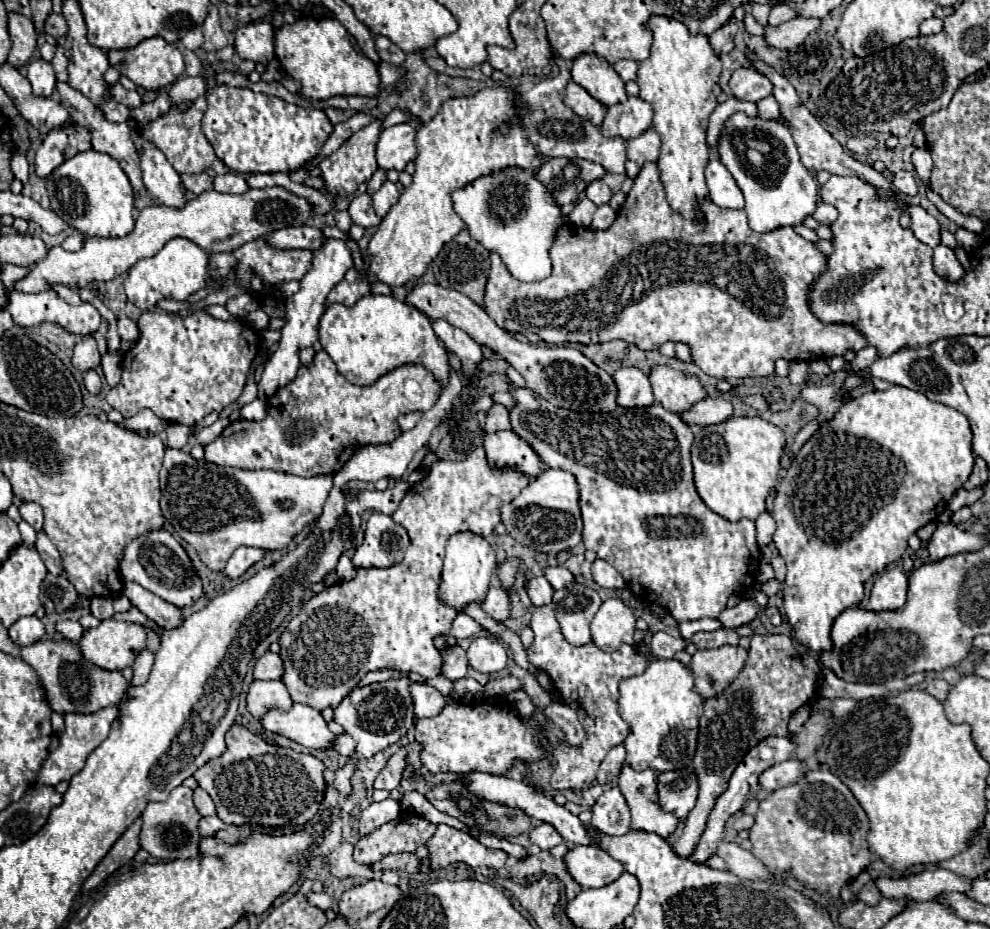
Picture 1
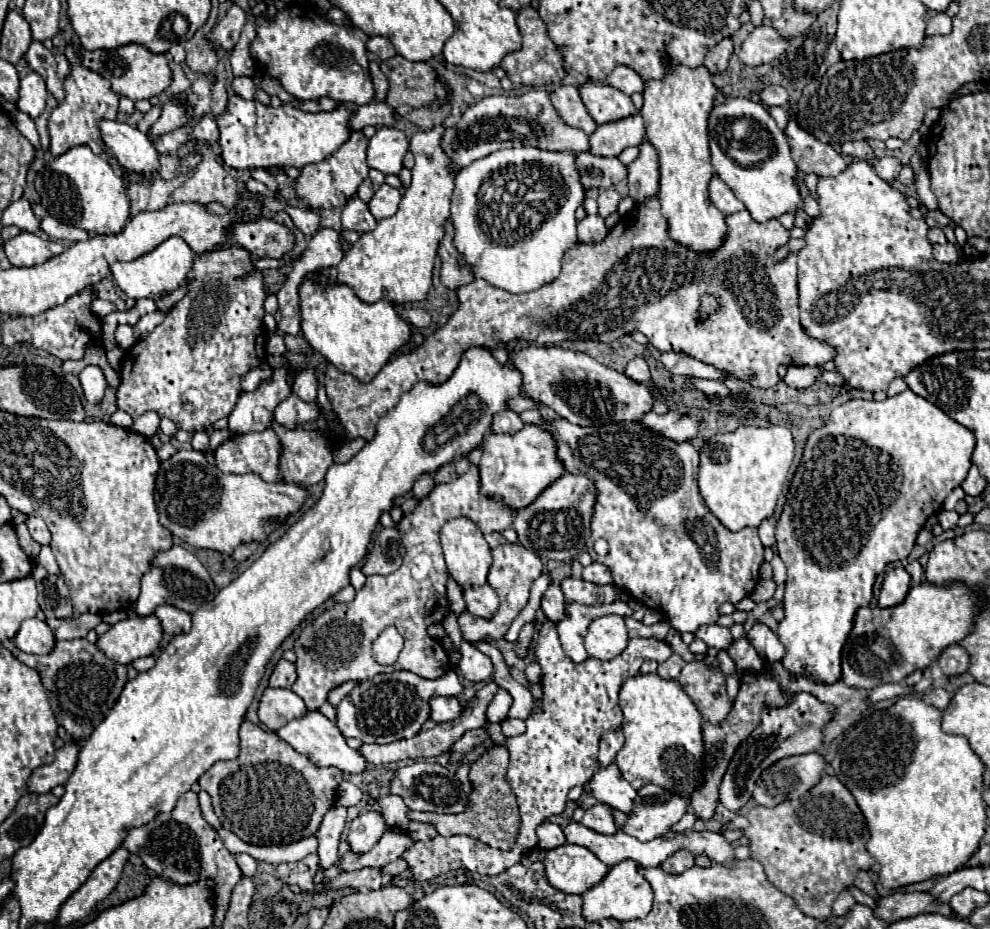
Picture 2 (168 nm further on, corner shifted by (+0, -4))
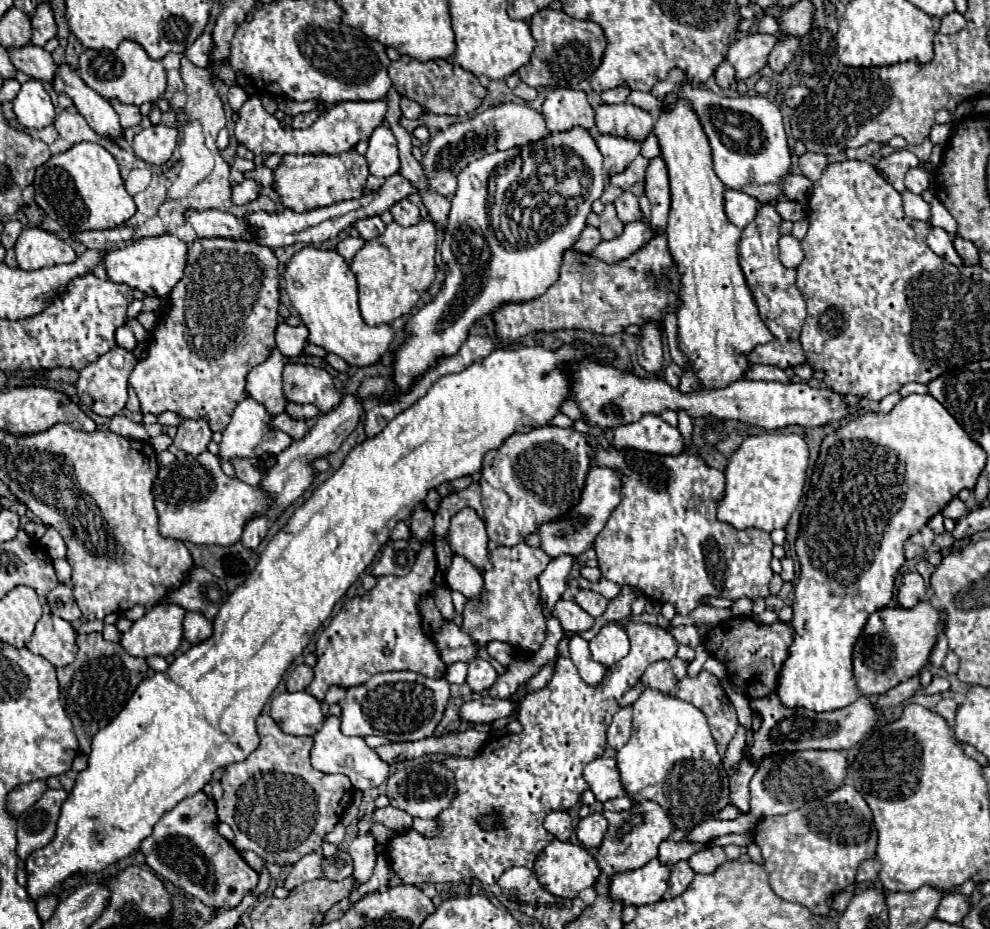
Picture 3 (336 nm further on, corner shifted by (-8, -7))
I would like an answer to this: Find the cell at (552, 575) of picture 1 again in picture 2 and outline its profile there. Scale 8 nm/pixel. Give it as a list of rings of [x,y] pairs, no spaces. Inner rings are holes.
[[[566,578],[562,582],[562,592],[566,600],[586,604],[586,606],[616,602],[616,590],[612,586],[598,586],[598,584],[576,580],[576,578]]]

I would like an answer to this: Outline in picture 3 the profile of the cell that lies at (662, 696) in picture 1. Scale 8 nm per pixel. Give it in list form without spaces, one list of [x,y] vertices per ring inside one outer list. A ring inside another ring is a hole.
[[[646,689],[632,709],[632,737],[616,755],[628,797],[634,801],[658,801],[678,829],[694,827],[724,809],[730,803],[728,773],[704,713],[656,689]]]

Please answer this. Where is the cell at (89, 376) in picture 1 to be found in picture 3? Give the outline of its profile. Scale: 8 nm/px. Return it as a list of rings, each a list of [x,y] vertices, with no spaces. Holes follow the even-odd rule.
[[[112,347],[106,355],[102,355],[98,361],[90,363],[88,367],[84,367],[80,371],[80,377],[76,381],[76,389],[80,395],[80,401],[86,403],[94,413],[102,415],[102,417],[112,417],[118,415],[124,405],[126,405],[126,387],[128,387],[128,377],[136,365],[136,357],[134,353],[122,349],[122,347]]]

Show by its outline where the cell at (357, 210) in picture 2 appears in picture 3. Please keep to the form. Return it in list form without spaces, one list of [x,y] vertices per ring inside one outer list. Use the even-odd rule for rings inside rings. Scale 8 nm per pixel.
[[[374,215],[374,217],[364,217],[364,219],[356,221],[354,227],[360,231],[362,239],[366,239],[366,241],[368,241],[368,239],[374,239],[374,237],[378,237],[378,235],[382,235],[384,229],[386,229],[386,225],[382,223],[382,219],[380,219],[378,215]]]

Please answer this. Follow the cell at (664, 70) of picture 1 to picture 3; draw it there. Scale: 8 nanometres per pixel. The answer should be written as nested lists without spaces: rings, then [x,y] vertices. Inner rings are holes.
[[[680,99],[676,101],[676,105],[672,105],[672,109],[662,109],[662,115],[658,117],[654,125],[654,135],[658,137],[662,159],[666,161],[668,175],[670,175],[672,205],[670,205],[670,215],[668,215],[666,237],[668,237],[670,253],[682,275],[682,289],[680,289],[682,305],[676,313],[678,315],[678,343],[680,343],[680,349],[694,363],[702,389],[726,387],[742,379],[742,373],[748,369],[746,353],[752,351],[758,343],[768,343],[772,339],[772,333],[760,321],[752,293],[738,265],[738,243],[740,243],[742,231],[736,225],[732,225],[724,213],[722,193],[726,187],[714,173],[708,137],[704,137],[704,129],[696,113],[692,113],[692,105]]]

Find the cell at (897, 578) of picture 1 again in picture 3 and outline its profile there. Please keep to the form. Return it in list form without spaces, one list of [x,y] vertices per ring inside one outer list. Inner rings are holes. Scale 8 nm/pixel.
[[[904,573],[900,589],[898,589],[898,603],[904,609],[912,609],[926,593],[924,581],[920,573]]]

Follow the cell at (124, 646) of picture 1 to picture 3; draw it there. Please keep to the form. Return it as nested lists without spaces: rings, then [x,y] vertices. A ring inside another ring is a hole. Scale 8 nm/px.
[[[156,605],[130,631],[122,633],[120,645],[132,657],[166,657],[174,653],[182,641],[184,609],[178,605]]]

